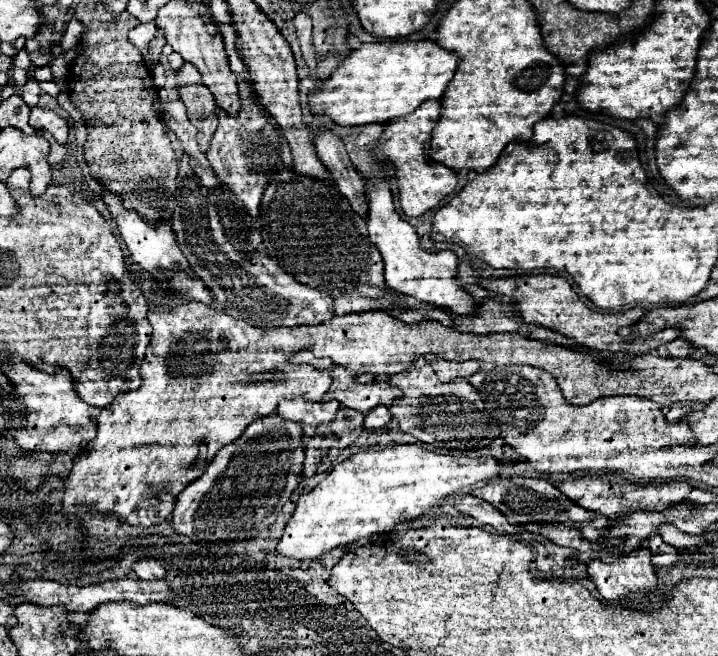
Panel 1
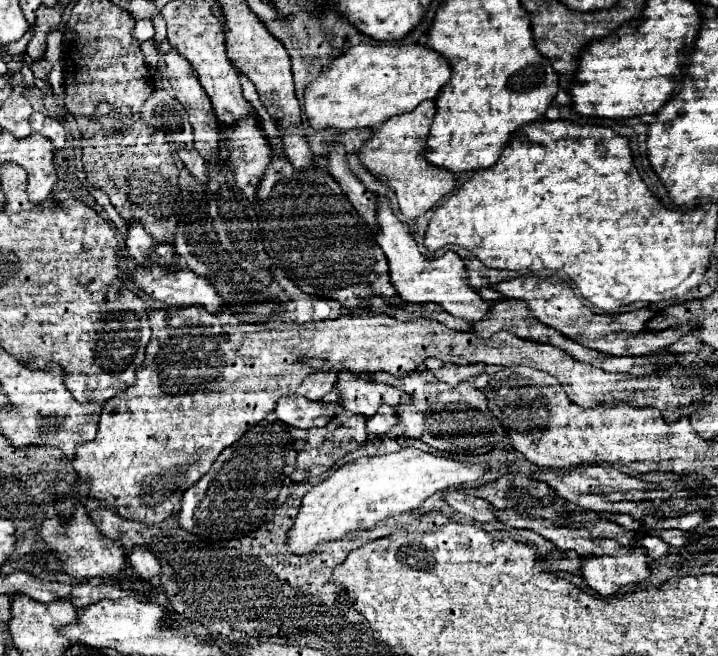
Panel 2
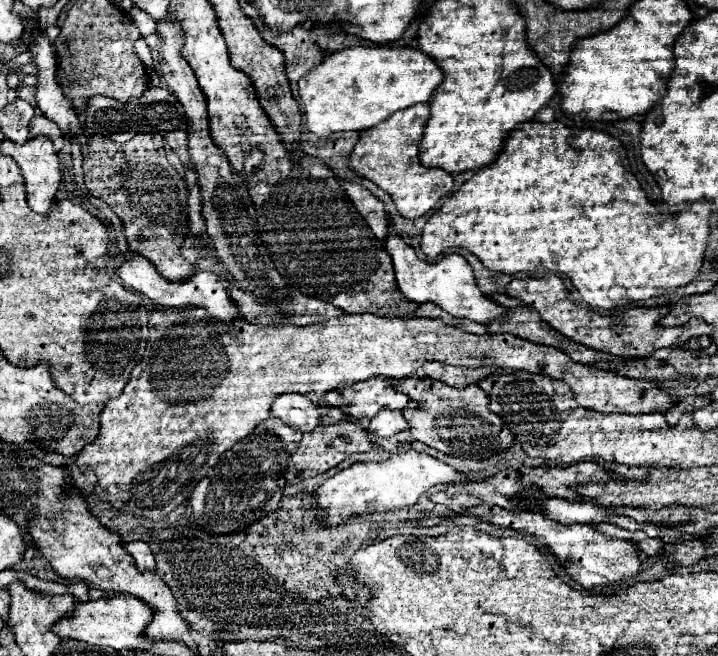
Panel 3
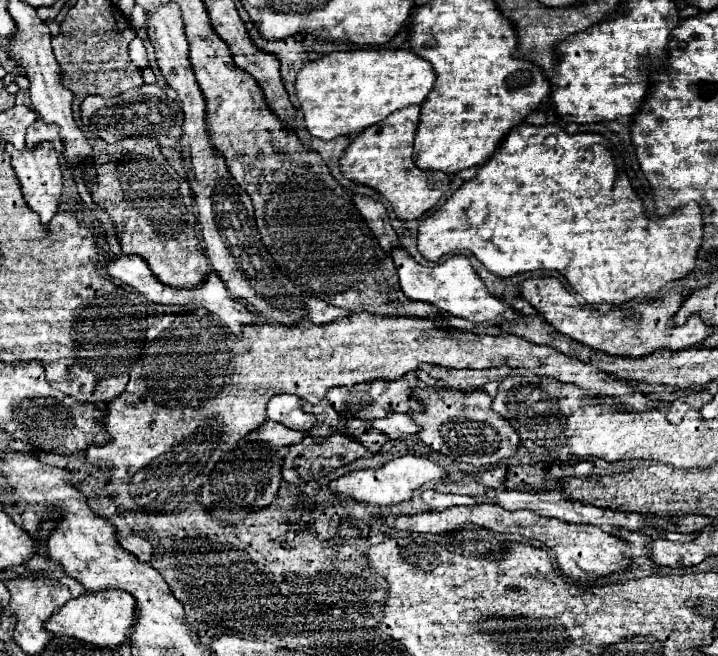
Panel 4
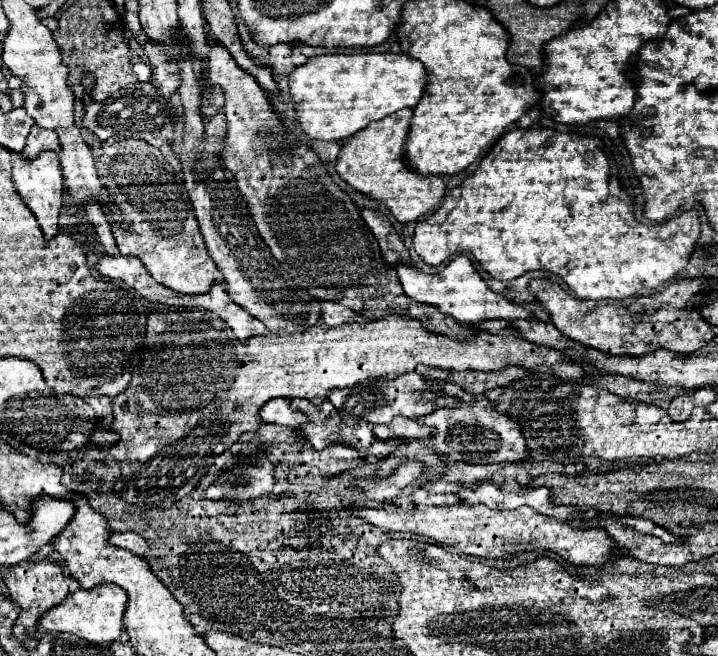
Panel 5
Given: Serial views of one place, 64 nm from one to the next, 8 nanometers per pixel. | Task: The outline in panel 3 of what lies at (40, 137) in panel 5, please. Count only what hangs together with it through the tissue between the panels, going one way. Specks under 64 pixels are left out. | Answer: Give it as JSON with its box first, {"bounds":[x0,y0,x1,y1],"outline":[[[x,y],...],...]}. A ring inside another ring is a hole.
{"bounds":[30,116,64,152],"outline":[[[34,116],[30,122],[30,138],[36,138],[36,136],[48,136],[52,140],[56,152],[60,152],[64,146],[64,136],[62,136],[58,124],[44,116]]]}

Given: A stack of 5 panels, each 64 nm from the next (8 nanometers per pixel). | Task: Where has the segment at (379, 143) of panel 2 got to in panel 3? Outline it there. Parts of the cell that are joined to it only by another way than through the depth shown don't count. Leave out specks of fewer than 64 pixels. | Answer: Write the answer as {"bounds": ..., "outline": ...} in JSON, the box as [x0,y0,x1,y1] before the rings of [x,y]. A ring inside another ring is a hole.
{"bounds":[350,104,452,218],"outline":[[[416,104],[412,108],[394,112],[388,120],[360,132],[360,140],[350,154],[350,170],[356,176],[372,180],[394,200],[396,210],[404,218],[420,218],[430,212],[440,198],[452,192],[452,176],[440,168],[424,168],[418,160],[418,142],[428,122],[430,106]]]}

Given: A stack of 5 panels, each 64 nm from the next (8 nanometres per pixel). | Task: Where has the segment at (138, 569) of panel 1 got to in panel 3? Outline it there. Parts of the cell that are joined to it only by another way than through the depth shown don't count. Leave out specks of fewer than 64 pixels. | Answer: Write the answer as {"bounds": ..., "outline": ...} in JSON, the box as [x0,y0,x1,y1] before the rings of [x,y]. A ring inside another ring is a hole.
{"bounds":[124,540,156,572],"outline":[[[132,540],[132,542],[126,542],[124,548],[134,556],[136,566],[140,568],[140,572],[144,572],[144,570],[156,572],[156,562],[154,562],[152,550],[150,550],[150,546],[148,546],[144,540]]]}

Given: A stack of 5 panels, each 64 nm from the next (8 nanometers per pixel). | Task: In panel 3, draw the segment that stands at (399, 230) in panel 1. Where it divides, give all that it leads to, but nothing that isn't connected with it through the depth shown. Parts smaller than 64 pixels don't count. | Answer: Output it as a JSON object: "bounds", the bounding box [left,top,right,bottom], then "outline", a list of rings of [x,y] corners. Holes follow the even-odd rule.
{"bounds":[386,226,508,324],"outline":[[[390,226],[390,236],[386,240],[386,252],[392,256],[398,288],[408,300],[414,300],[418,304],[432,302],[456,318],[468,318],[472,322],[484,322],[484,324],[508,312],[504,306],[494,302],[490,296],[486,296],[478,288],[470,264],[460,254],[450,254],[442,258],[442,262],[436,262],[436,264],[426,264],[424,260],[416,256],[414,248],[404,244],[404,240],[394,234],[392,226]]]}

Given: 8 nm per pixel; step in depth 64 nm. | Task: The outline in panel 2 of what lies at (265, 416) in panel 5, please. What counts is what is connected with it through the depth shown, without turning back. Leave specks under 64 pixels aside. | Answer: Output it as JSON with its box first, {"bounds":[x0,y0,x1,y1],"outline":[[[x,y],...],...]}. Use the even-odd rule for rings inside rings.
{"bounds":[276,394,336,428],"outline":[[[290,394],[282,396],[276,404],[276,416],[284,424],[292,428],[316,428],[328,424],[328,420],[336,414],[336,404],[326,404],[326,402],[312,402],[306,400],[300,394]]]}

